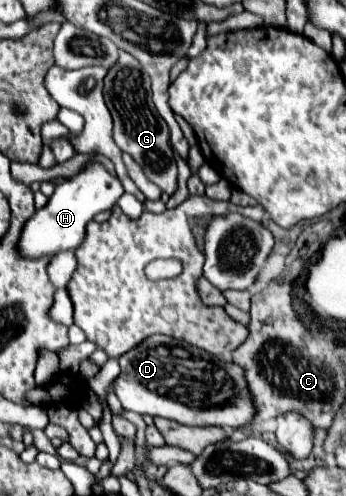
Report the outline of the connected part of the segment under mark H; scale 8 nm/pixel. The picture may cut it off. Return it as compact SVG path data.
M96 161L88 163L74 177L58 183L48 205L44 209L38 209L26 221L20 235L18 251L24 257L44 257L44 255L56 255L66 249L76 249L82 243L82 237L86 233L86 225L90 223L90 219L104 209L112 209L116 201L122 197L122 193L124 193L124 187L116 175L108 173L102 163L96 163Z

